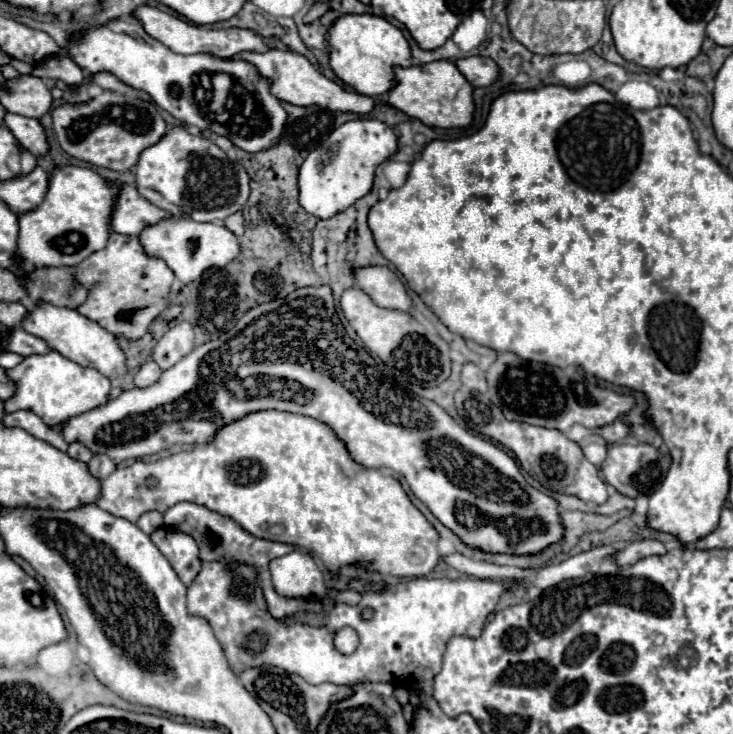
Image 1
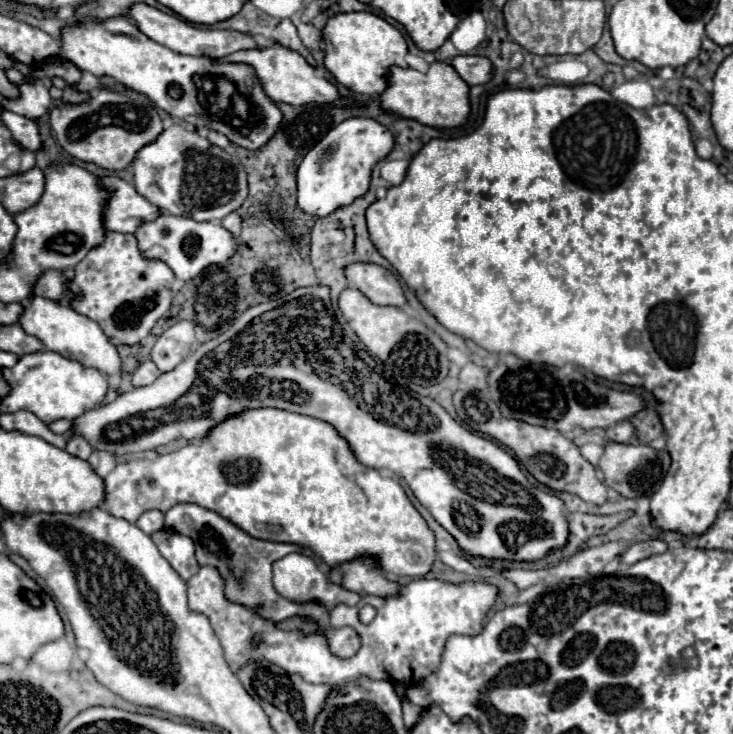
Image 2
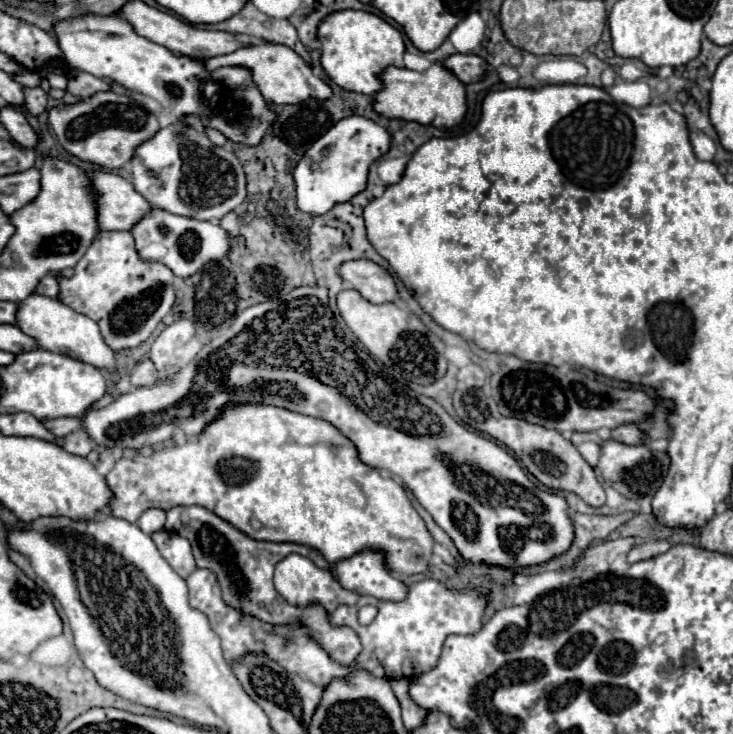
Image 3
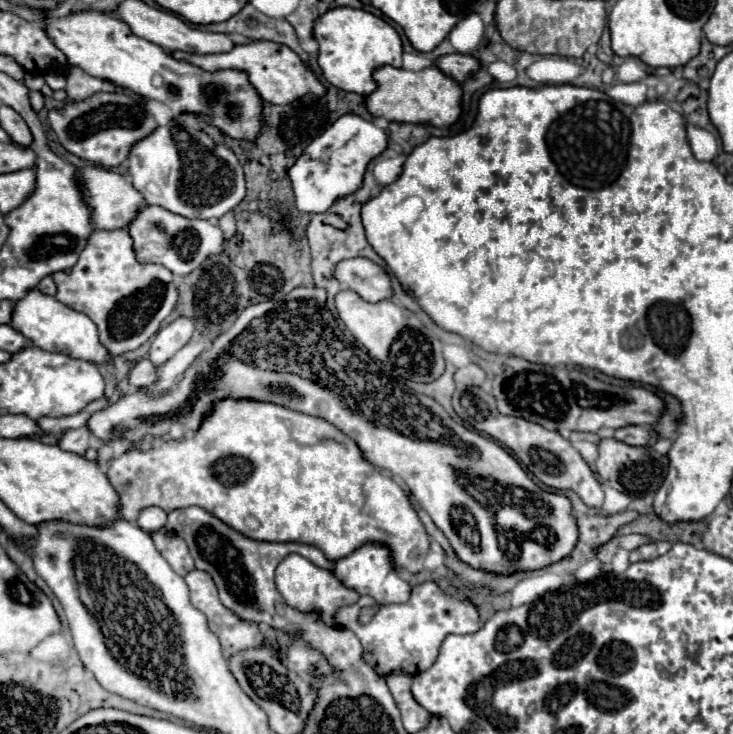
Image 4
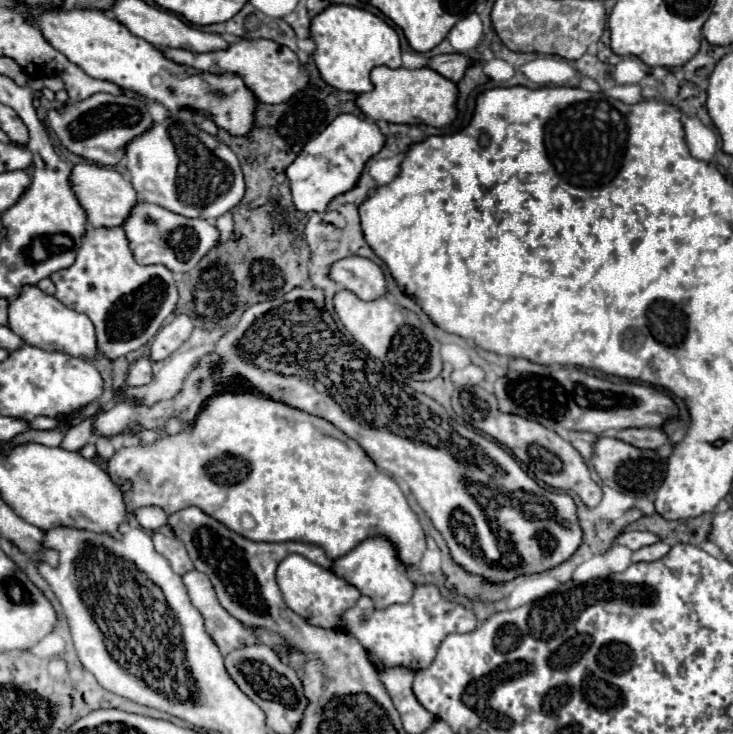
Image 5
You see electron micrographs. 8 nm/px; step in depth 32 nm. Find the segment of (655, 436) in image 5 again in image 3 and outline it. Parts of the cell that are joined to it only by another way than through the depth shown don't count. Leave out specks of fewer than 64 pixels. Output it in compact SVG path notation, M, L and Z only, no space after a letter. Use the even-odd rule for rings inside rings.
M622 424L610 430L610 438L616 442L624 442L624 444L640 444L644 442L642 432L636 424Z

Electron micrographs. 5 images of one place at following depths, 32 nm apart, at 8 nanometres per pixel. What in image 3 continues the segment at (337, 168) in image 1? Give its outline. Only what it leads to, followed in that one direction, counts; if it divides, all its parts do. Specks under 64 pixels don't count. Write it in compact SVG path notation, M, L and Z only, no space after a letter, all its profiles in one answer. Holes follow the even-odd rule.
M362 116L342 118L320 140L316 140L312 148L308 148L300 164L294 168L298 208L302 212L322 216L330 212L336 204L348 202L356 194L364 192L372 162L376 162L390 150L390 142L390 132L374 120Z

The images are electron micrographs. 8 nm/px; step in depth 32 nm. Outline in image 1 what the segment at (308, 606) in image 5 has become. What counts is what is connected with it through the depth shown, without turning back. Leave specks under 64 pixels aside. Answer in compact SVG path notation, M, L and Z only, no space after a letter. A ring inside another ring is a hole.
M292 550L270 562L270 576L274 590L286 598L332 598L344 604L358 604L360 594L354 590L330 592L324 584L324 572L316 566L314 558L308 552Z

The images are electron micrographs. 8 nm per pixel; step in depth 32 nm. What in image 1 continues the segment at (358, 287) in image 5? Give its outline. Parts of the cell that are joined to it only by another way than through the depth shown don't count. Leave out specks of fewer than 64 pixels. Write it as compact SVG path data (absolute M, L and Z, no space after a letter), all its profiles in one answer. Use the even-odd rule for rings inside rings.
M360 268L354 274L356 286L368 292L378 306L400 312L410 312L414 308L406 286L390 268Z

